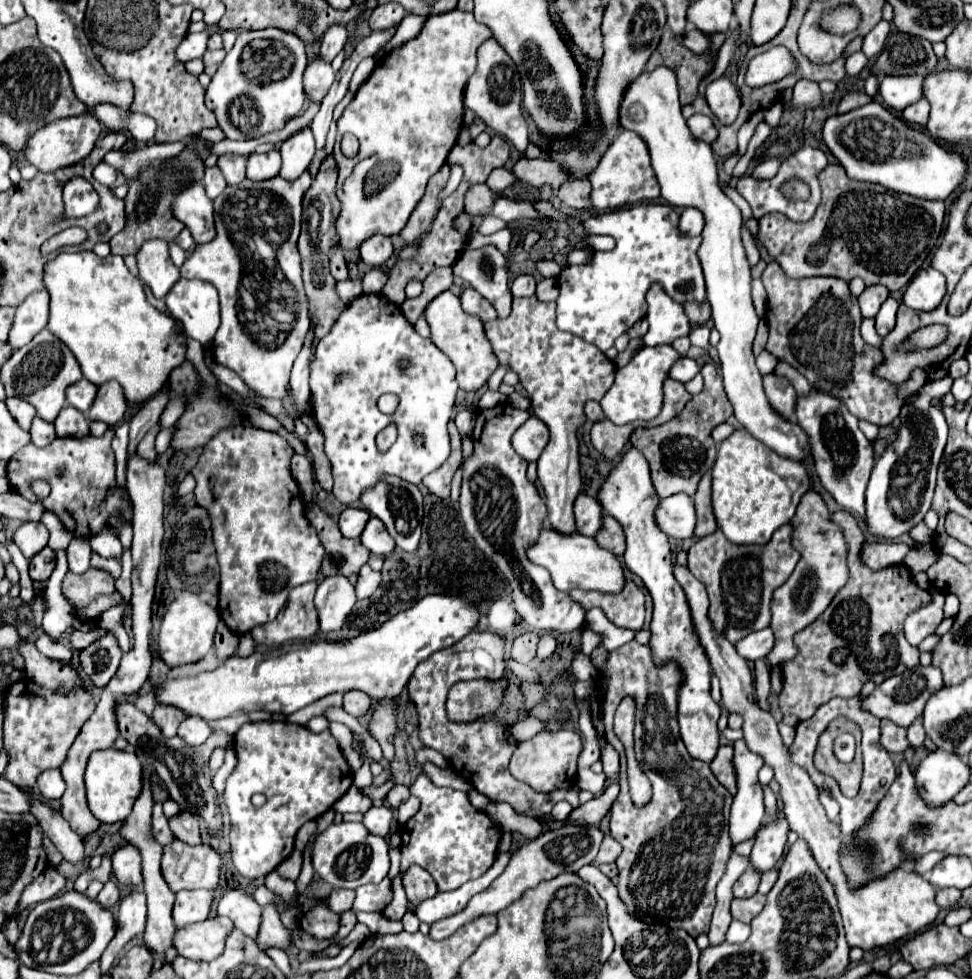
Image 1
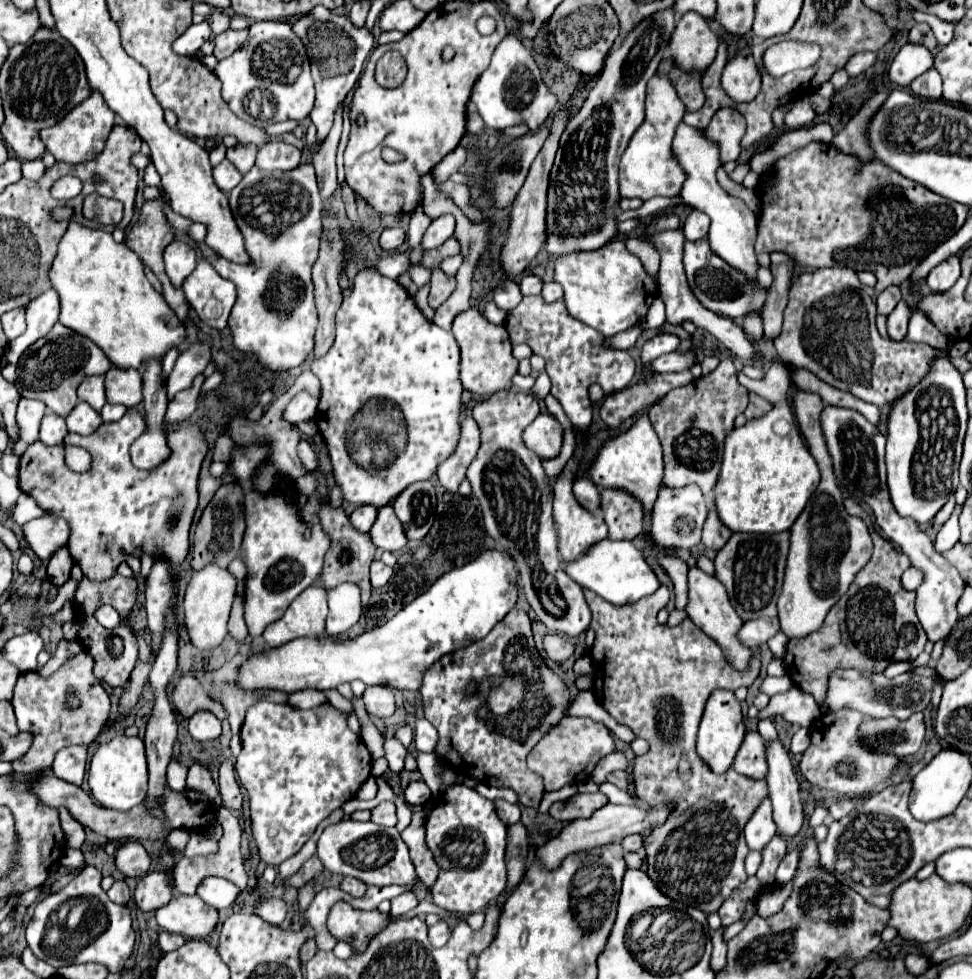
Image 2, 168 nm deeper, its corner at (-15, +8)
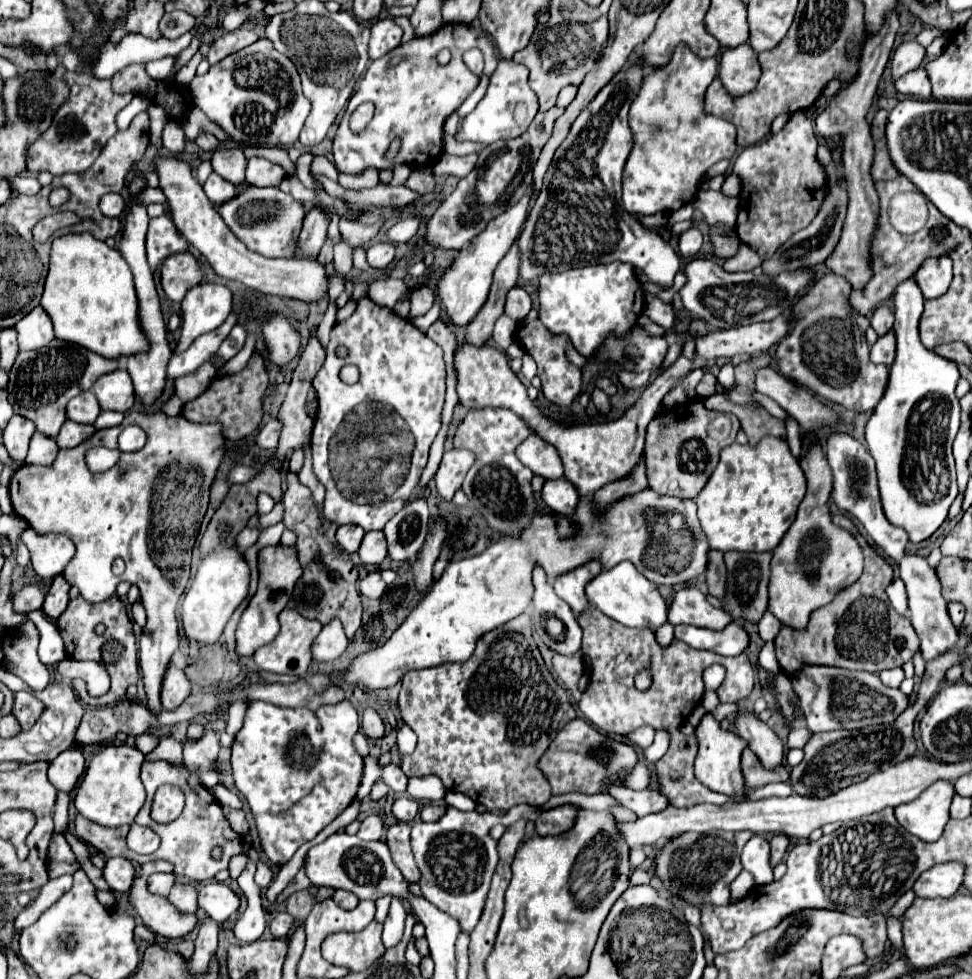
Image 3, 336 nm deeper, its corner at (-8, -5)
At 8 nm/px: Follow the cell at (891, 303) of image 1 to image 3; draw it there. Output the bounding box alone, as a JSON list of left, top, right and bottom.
[871,330,895,366]

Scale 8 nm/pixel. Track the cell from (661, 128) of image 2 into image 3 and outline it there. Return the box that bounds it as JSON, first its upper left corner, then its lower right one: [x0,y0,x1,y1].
[623,44,737,214]

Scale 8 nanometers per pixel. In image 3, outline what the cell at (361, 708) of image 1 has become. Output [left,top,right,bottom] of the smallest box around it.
[361,708,385,738]

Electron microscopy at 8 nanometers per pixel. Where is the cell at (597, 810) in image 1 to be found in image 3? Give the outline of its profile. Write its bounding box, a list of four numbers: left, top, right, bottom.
[535,804,581,836]

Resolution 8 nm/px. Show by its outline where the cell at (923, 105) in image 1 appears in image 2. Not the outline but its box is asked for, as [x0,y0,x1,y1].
[910,67,942,101]

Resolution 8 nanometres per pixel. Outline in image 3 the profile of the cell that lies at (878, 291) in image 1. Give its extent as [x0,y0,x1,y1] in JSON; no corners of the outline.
[871,306,893,336]

